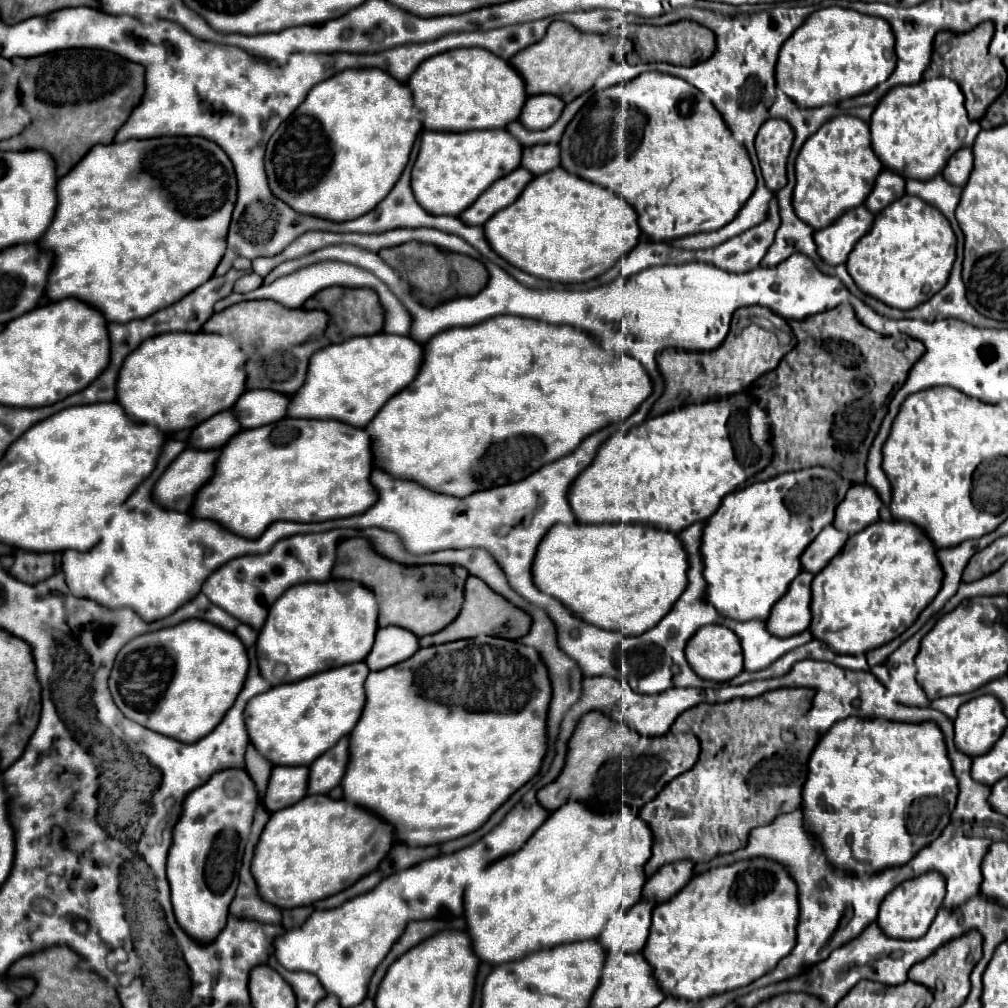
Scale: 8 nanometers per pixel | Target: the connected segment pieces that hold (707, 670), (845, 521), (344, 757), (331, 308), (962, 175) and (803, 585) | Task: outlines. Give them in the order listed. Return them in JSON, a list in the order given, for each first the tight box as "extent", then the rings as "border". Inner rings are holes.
[{"extent":[686,624,744,682],"border":[[[720,624],[700,628],[686,646],[692,670],[712,682],[728,682],[744,670],[744,656],[738,636]]]},{"extent":[834,484,882,534],"border":[[[854,484],[848,490],[844,502],[840,502],[836,508],[834,526],[846,534],[856,534],[872,522],[880,520],[880,508],[882,500],[876,490],[872,490],[872,486]]]},{"extent":[308,736,350,794],"border":[[[344,736],[336,746],[332,746],[332,750],[328,750],[328,754],[322,754],[316,762],[312,762],[308,794],[328,794],[340,784],[350,758],[348,746],[350,736]]]},{"extent":[304,286,384,342],"border":[[[332,286],[326,288],[322,292],[318,292],[316,296],[312,296],[304,308],[312,310],[324,310],[330,314],[330,328],[328,328],[328,336],[332,342],[342,342],[346,338],[354,338],[354,336],[370,336],[370,334],[378,334],[382,332],[384,326],[384,308],[378,302],[378,294],[370,288],[342,288],[342,286]],[[336,298],[346,298],[348,302],[332,302]]]},{"extent":[944,148,974,186],"border":[[[960,148],[950,160],[948,166],[944,168],[944,178],[948,178],[948,182],[956,184],[956,186],[964,186],[968,182],[968,176],[972,172],[974,166],[974,156],[972,156],[972,148]]]},{"extent":[766,572,814,638],"border":[[[812,572],[798,574],[798,578],[788,588],[788,594],[784,594],[784,598],[780,598],[780,602],[772,608],[772,614],[768,616],[766,624],[774,636],[788,638],[788,636],[804,632],[810,626],[810,620],[812,620],[812,612],[810,612],[812,578],[814,578]]]}]

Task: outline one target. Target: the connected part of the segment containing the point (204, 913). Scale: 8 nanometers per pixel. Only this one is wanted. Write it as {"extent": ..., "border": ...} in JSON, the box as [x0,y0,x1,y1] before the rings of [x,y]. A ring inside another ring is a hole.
{"extent":[166,770,258,942],"border":[[[220,770],[220,774],[212,774],[212,778],[206,782],[206,786],[200,786],[196,788],[194,792],[190,792],[184,802],[182,802],[182,814],[172,830],[172,846],[168,850],[168,862],[166,862],[166,876],[168,876],[168,882],[170,882],[170,890],[172,890],[172,906],[174,906],[174,914],[176,914],[176,920],[178,924],[198,942],[210,942],[212,938],[216,938],[216,934],[220,934],[220,930],[226,926],[226,918],[228,918],[228,906],[234,898],[234,892],[236,892],[236,886],[238,886],[238,872],[240,872],[240,864],[242,864],[242,856],[244,856],[244,846],[248,842],[248,836],[250,836],[250,826],[252,826],[252,820],[254,820],[254,812],[256,812],[256,806],[258,806],[258,790],[256,790],[256,784],[254,780],[250,778],[250,774],[246,770]]]}

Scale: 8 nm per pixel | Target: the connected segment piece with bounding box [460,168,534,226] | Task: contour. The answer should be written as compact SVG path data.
M516 168L512 174L496 180L484 194L480 194L480 198L468 210L464 210L460 218L470 226L476 226L476 224L482 226L498 210L510 206L532 178L534 176L528 174L528 170Z

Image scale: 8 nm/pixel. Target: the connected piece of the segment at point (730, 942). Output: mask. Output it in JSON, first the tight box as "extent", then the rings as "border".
{"extent":[644,858,798,1000],"border":[[[770,858],[740,860],[730,866],[718,866],[694,876],[674,898],[654,908],[652,928],[644,946],[644,956],[654,968],[660,988],[670,996],[702,1000],[768,974],[796,944],[798,926],[798,890],[788,868]]]}

